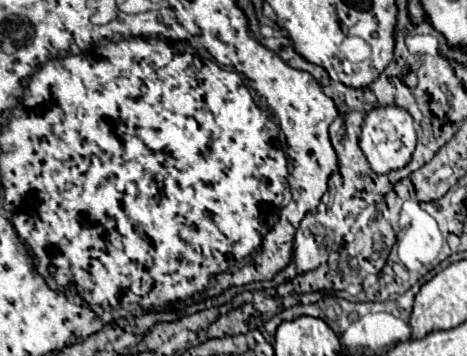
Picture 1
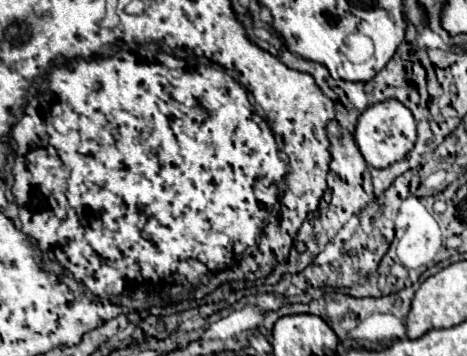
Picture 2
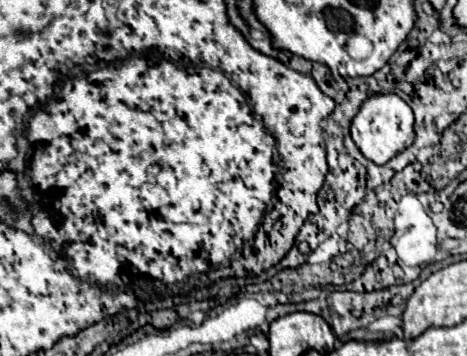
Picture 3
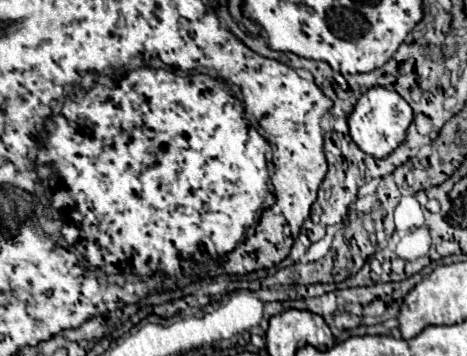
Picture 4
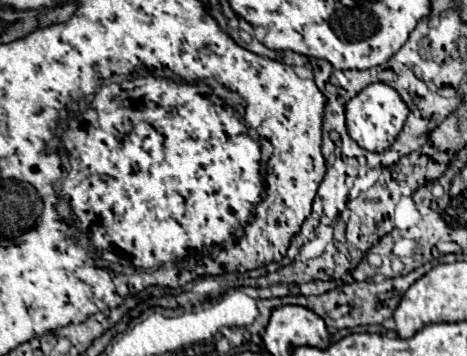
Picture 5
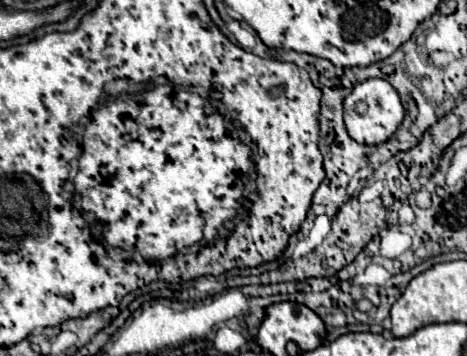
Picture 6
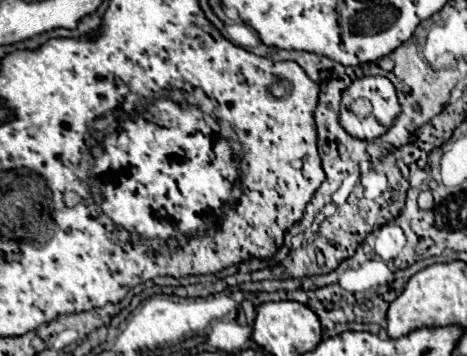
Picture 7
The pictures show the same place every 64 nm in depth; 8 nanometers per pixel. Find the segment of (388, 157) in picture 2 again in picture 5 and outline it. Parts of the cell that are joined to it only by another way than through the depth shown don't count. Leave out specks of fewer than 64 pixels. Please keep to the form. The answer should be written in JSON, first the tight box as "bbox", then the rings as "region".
{"bbox":[346,84,408,152],"region":[[[370,84],[366,86],[360,94],[356,94],[348,106],[346,106],[346,126],[350,132],[350,138],[354,142],[358,142],[358,146],[362,146],[368,152],[384,152],[386,148],[392,146],[392,142],[396,140],[396,136],[402,132],[404,122],[408,118],[408,106],[404,104],[404,100],[400,98],[400,94],[382,84]]]}

